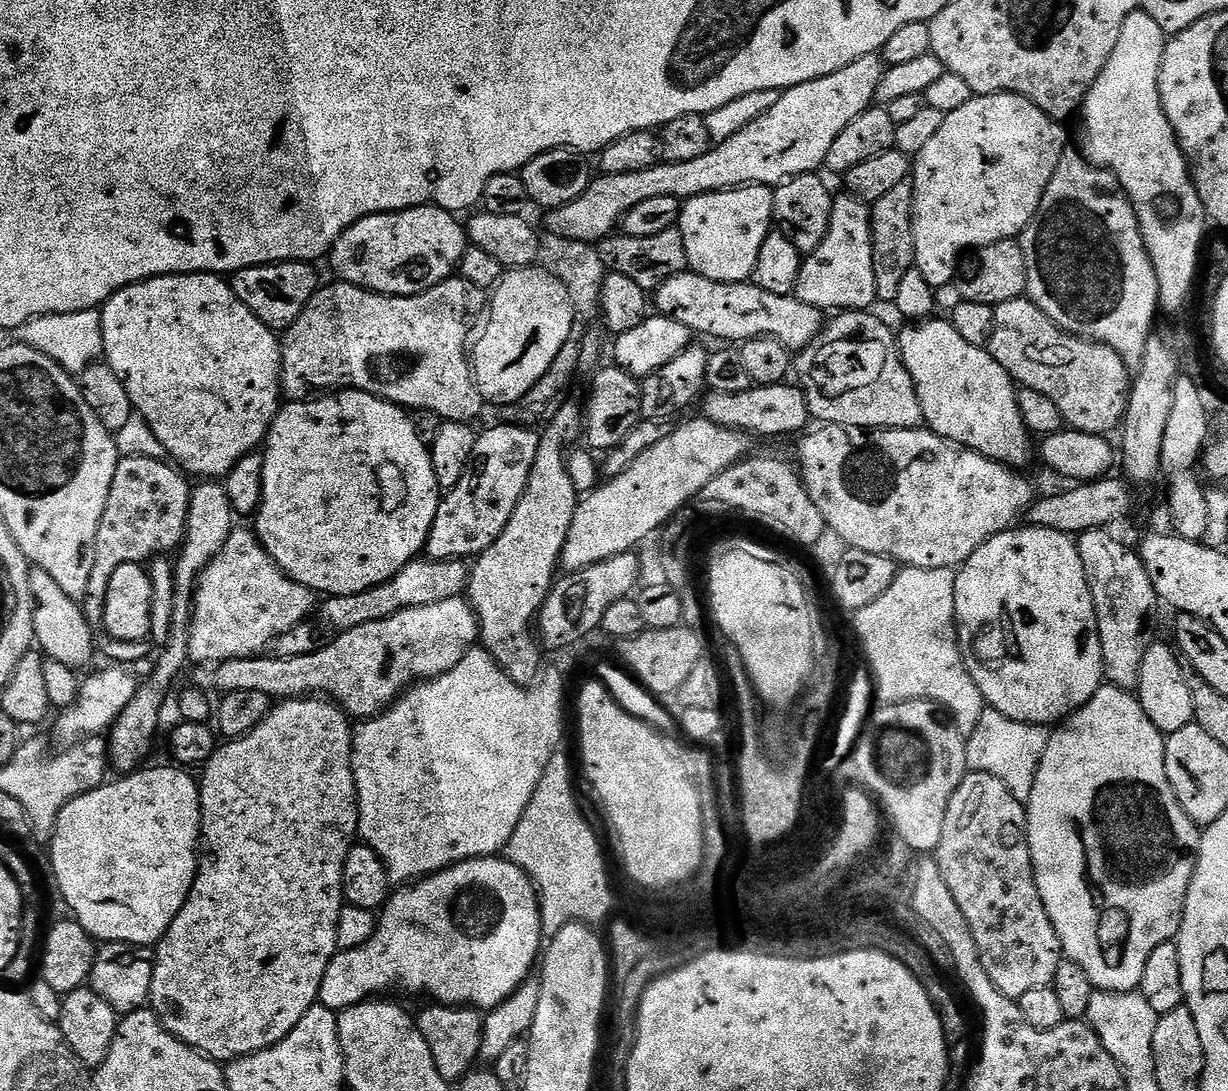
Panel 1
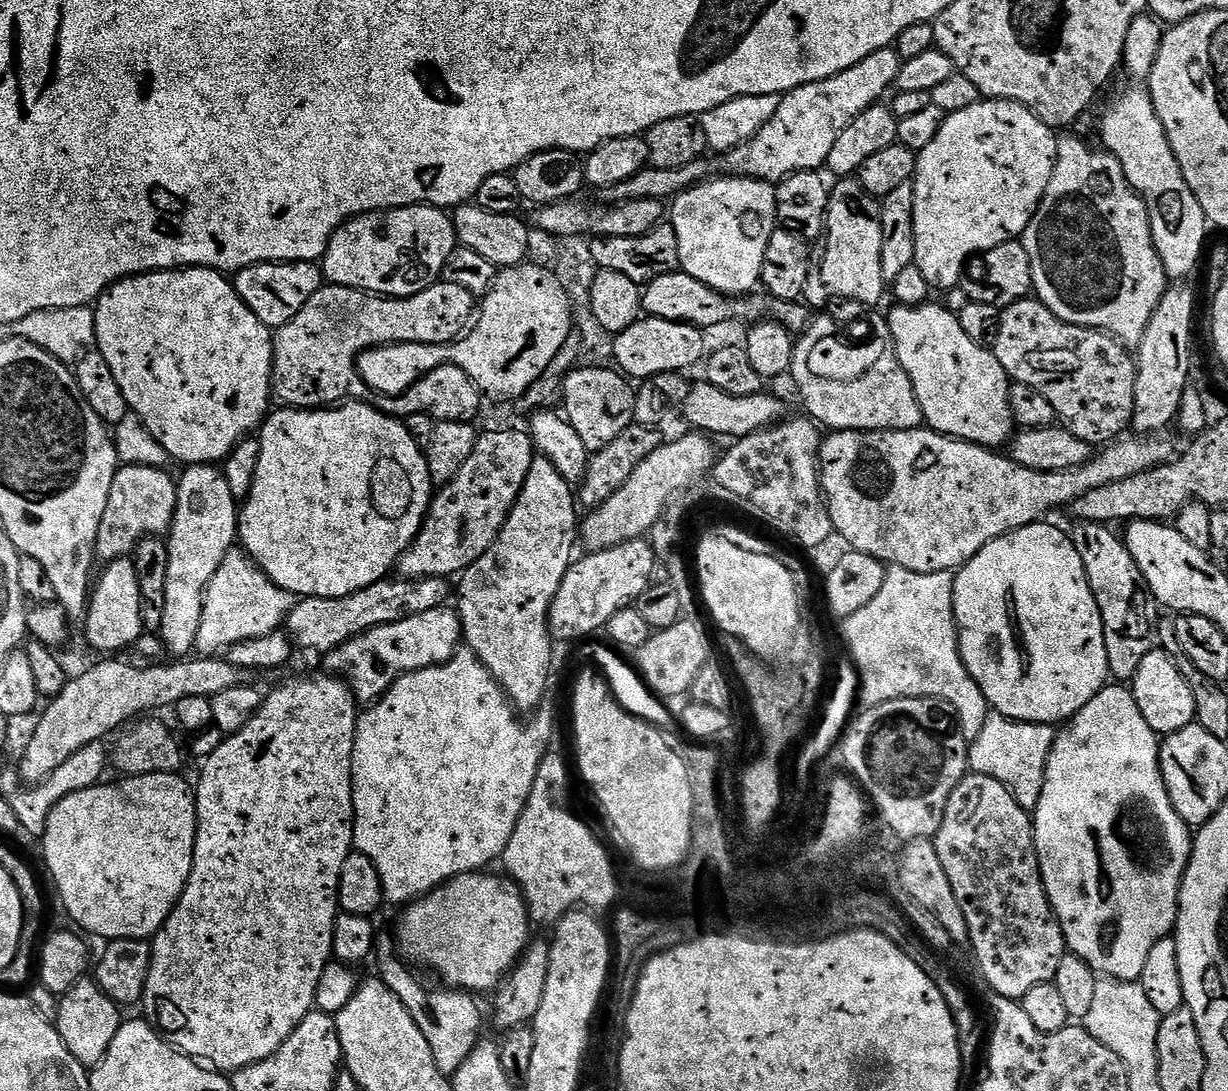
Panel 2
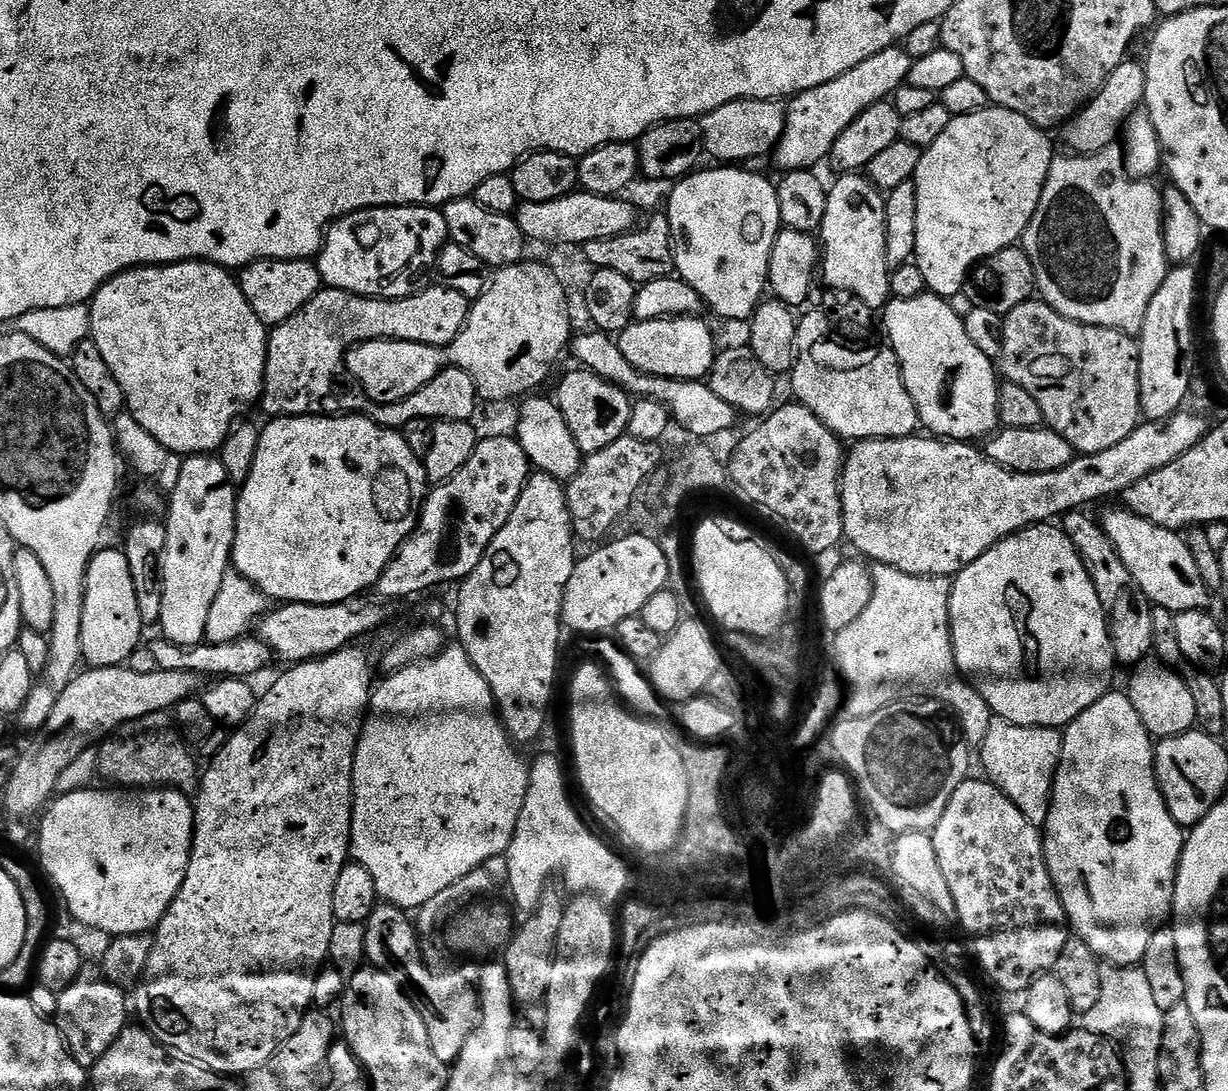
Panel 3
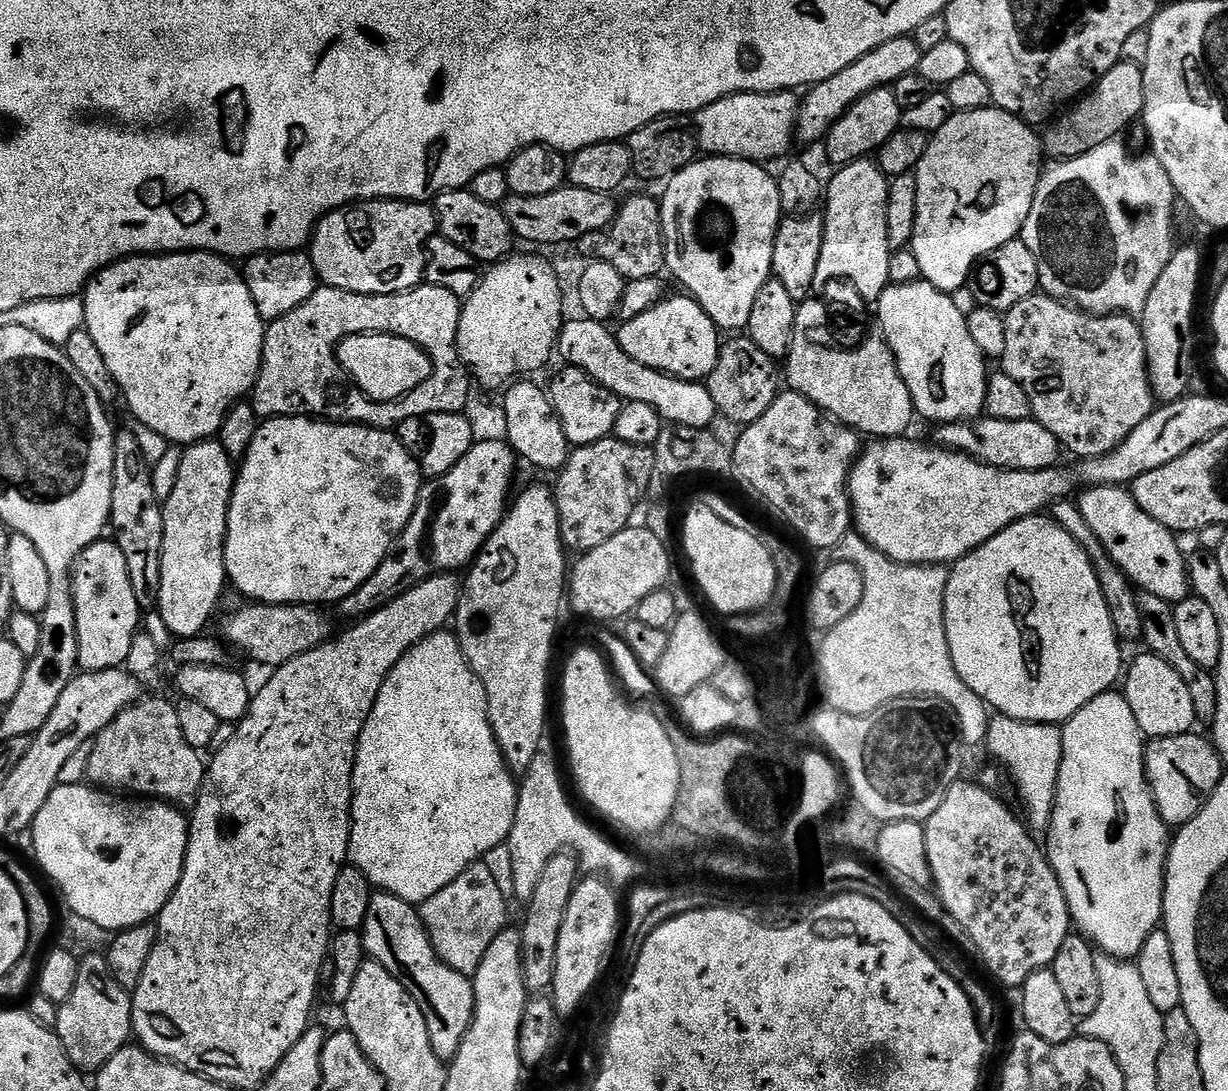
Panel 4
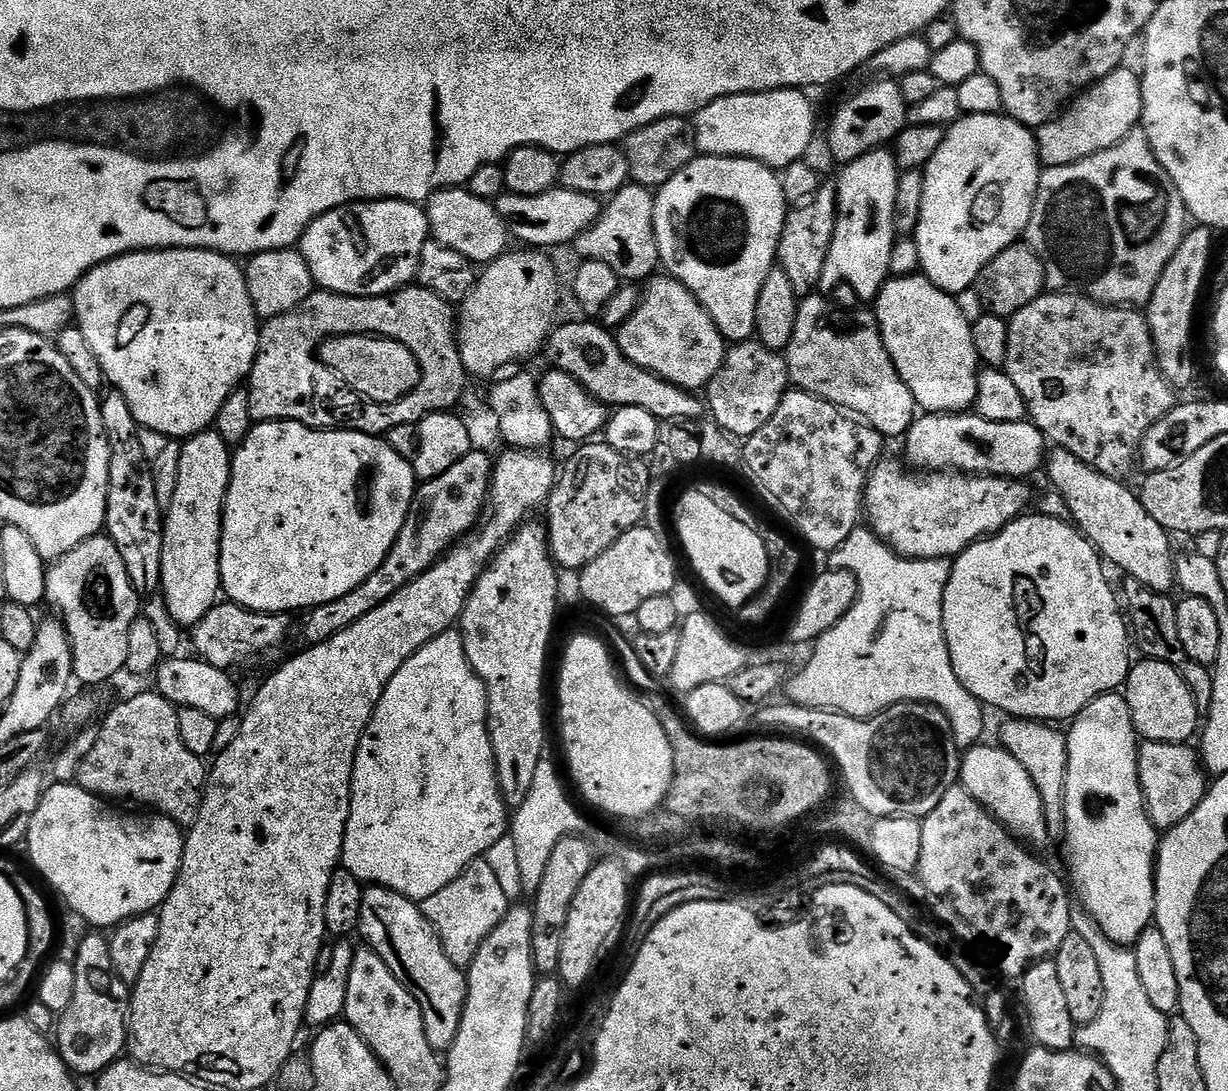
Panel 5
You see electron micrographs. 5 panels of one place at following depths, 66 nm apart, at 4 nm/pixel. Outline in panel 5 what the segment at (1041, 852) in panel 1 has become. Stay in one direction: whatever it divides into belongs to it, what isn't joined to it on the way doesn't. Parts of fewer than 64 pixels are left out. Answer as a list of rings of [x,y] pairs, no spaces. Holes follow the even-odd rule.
[[[1119,691],[1095,696],[1071,721],[1067,729],[1068,765],[1066,766],[1066,822],[1064,860],[1068,863],[1067,879],[1075,899],[1098,922],[1098,926],[1115,944],[1135,945],[1156,915],[1156,853],[1161,837],[1150,822],[1144,805],[1144,791],[1138,778],[1138,733],[1130,706]],[[1092,800],[1104,804],[1095,812]]]

